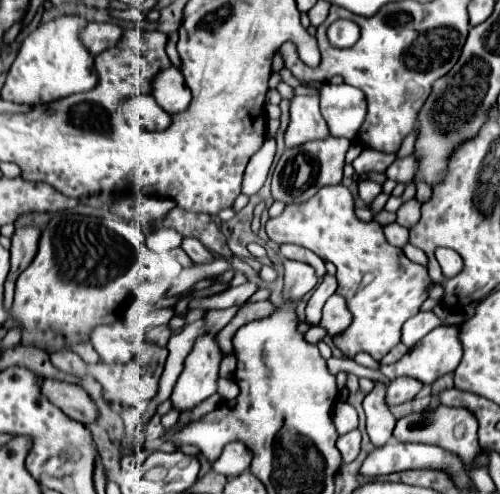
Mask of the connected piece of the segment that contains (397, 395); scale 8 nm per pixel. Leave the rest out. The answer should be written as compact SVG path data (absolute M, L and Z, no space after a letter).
M397 378L387 386L385 404L387 406L399 406L415 398L415 394L421 390L421 382L415 382L413 378Z

